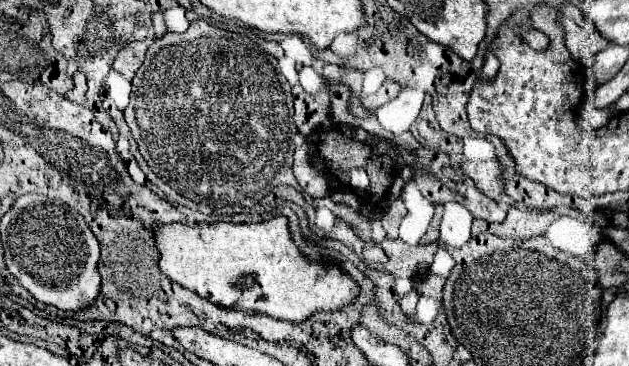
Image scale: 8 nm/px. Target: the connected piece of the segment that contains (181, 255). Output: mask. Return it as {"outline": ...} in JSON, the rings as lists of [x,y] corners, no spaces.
{"outline":[[[272,217],[262,223],[154,223],[156,249],[160,251],[158,267],[178,285],[196,291],[202,299],[228,309],[264,313],[274,319],[300,323],[316,311],[336,311],[358,297],[358,285],[336,265],[312,263],[294,245],[286,217]]]}

